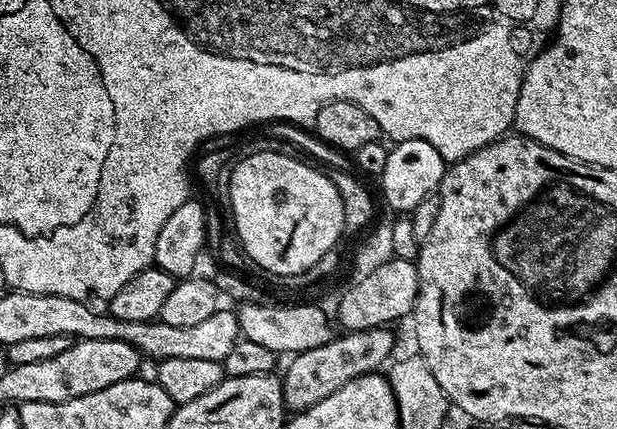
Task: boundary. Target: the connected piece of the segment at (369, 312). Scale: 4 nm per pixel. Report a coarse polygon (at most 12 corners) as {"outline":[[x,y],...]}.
{"outline":[[392,257],[353,281],[337,323],[364,331],[409,317],[415,261]]}

